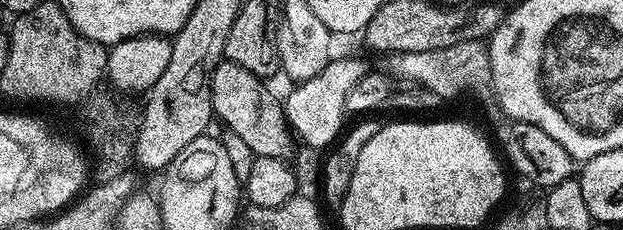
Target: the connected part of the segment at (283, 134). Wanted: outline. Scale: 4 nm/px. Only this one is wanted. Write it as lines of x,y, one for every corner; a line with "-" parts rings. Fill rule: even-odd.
227,60
220,61
212,74
212,112
232,129
229,131
235,137
250,144
253,154
287,159
294,140
284,116
284,107
264,86
267,85
256,75
246,72
246,68

